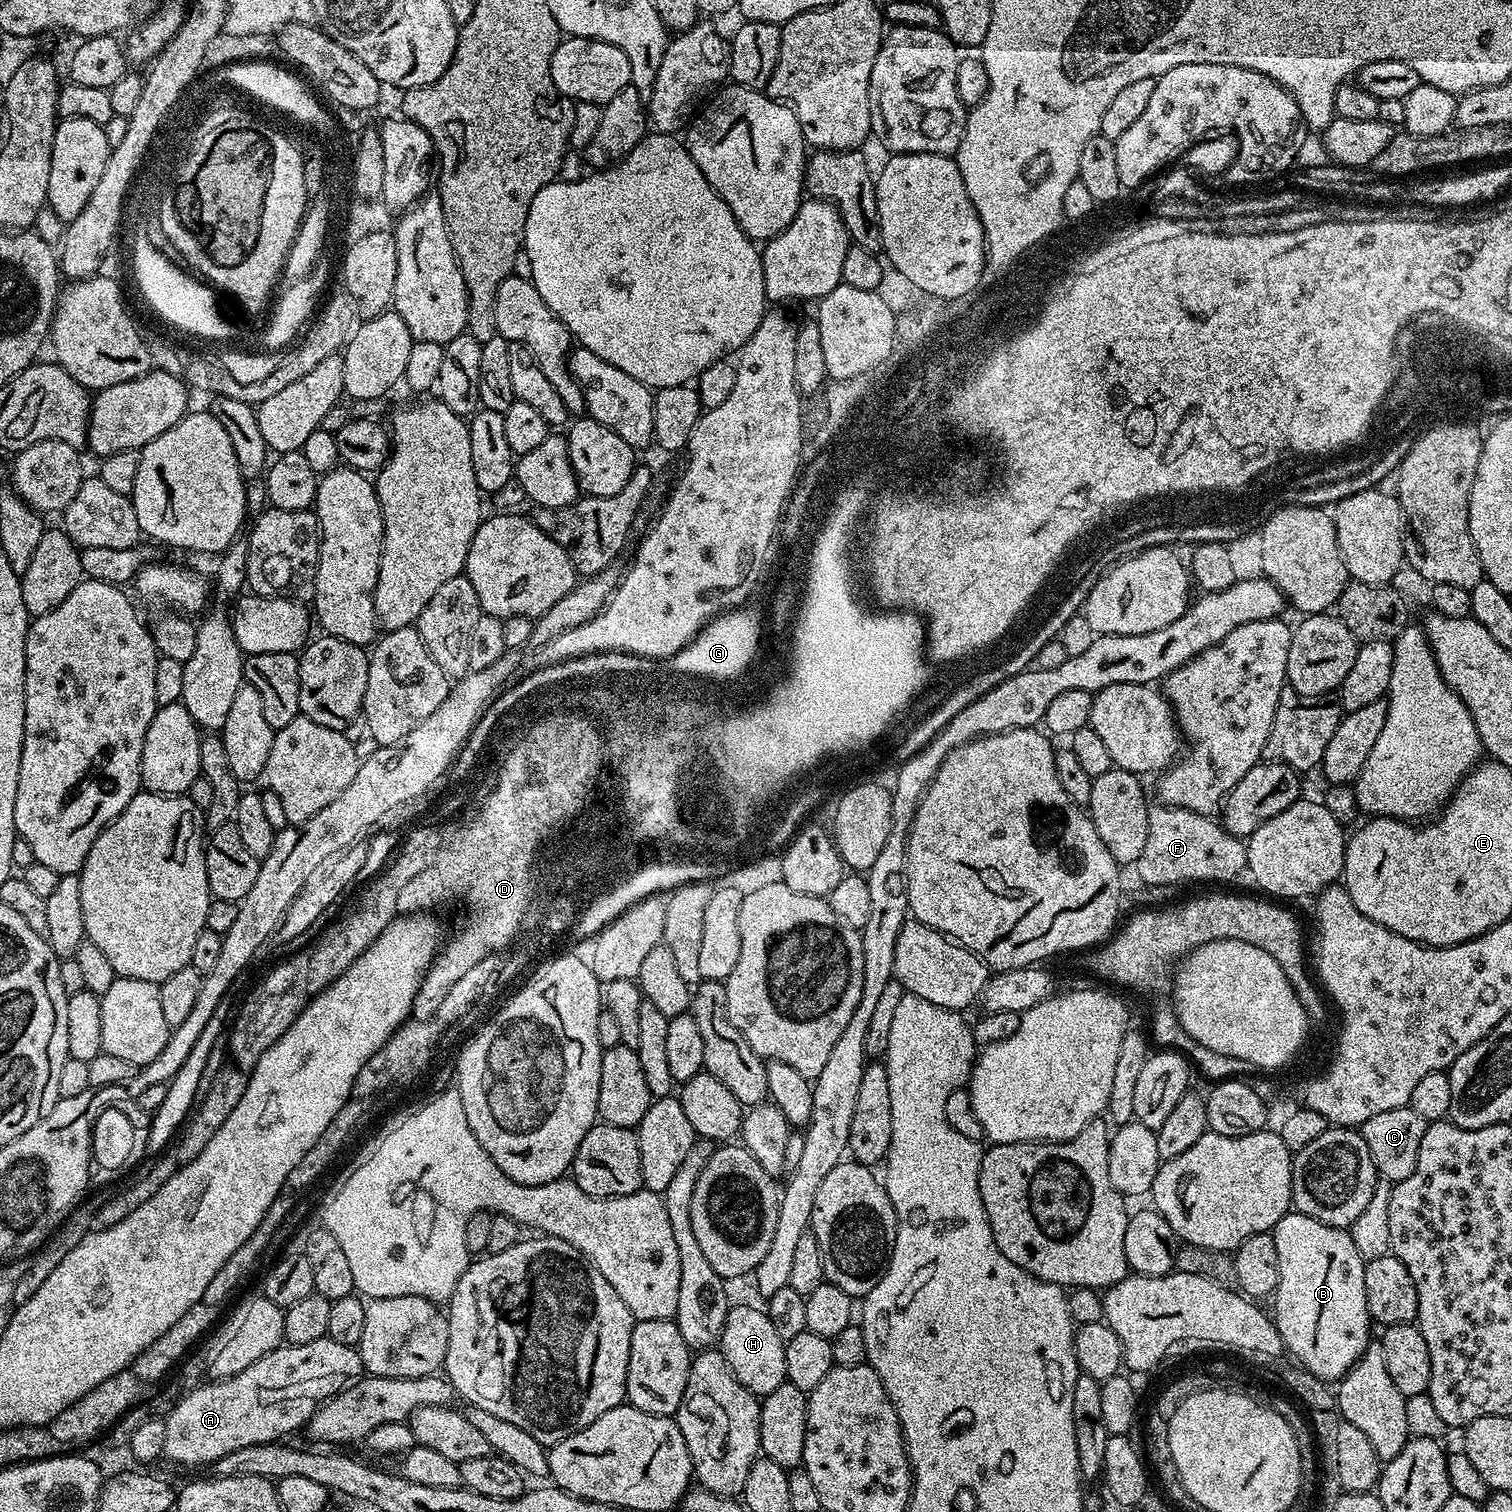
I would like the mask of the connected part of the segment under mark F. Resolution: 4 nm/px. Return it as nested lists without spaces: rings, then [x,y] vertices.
[[[1149,805],[1145,847],[1134,871],[1150,886],[1170,886],[1191,879],[1198,882],[1224,882],[1247,869],[1247,845],[1230,835],[1213,817],[1168,805]]]

